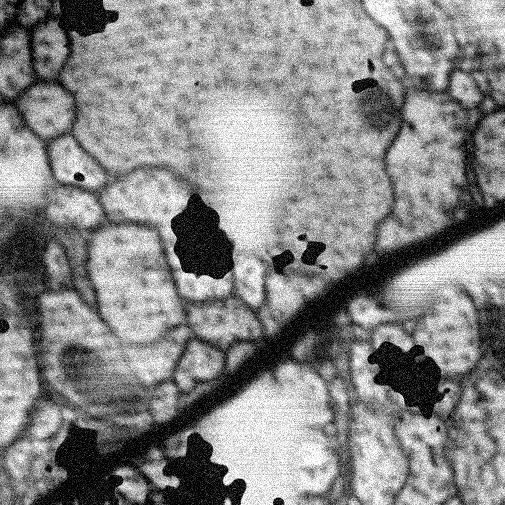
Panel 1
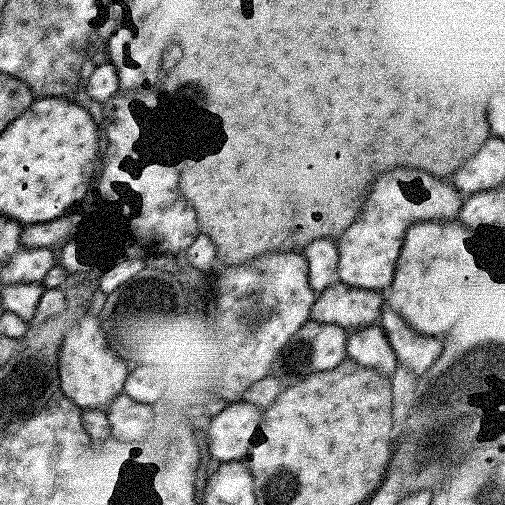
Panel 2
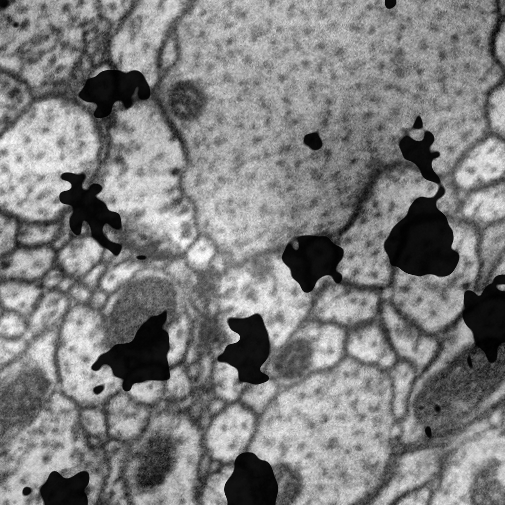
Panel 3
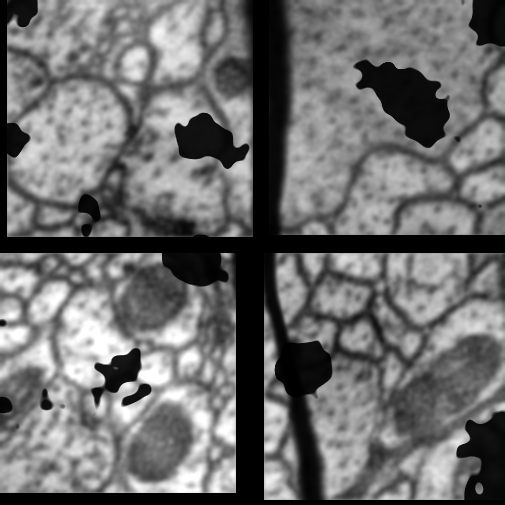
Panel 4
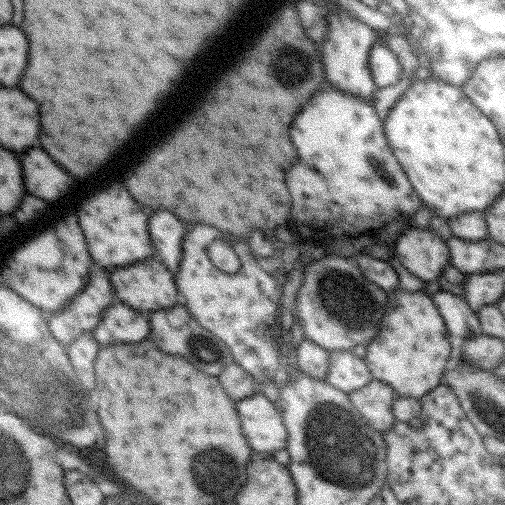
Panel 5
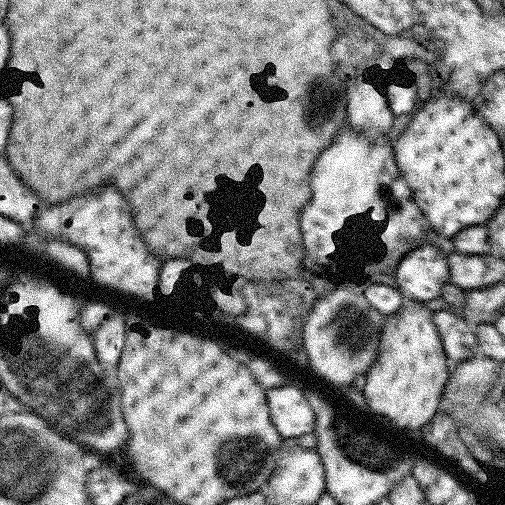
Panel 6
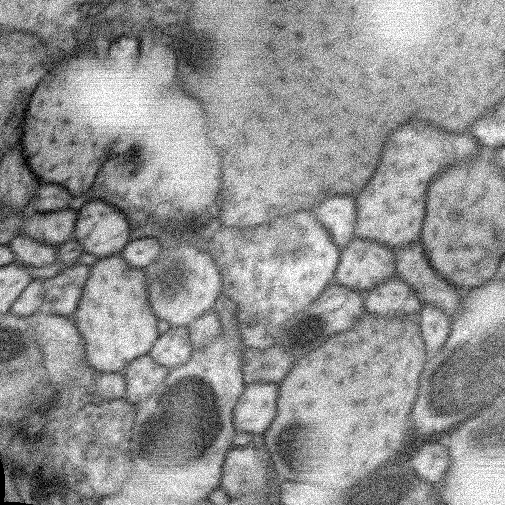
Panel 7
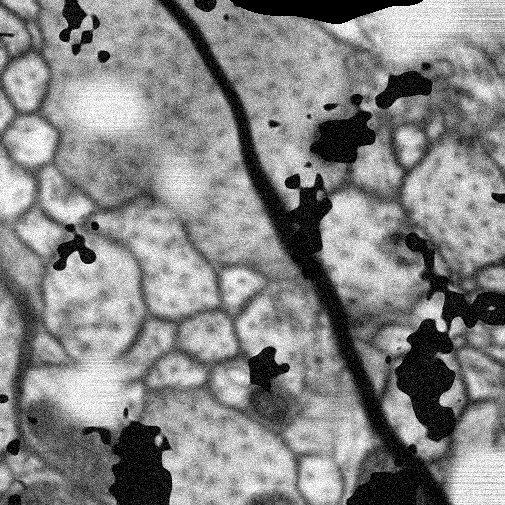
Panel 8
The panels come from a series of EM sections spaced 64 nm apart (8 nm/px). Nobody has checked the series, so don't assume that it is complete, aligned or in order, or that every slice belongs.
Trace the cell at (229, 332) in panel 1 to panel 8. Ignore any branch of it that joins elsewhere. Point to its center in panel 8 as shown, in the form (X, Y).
(210, 337)

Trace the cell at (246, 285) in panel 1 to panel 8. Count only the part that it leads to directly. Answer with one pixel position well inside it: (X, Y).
(242, 283)

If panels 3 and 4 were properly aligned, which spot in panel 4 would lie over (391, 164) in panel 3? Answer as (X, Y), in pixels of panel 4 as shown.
(383, 149)

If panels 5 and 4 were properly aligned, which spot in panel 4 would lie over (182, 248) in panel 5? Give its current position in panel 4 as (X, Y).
(296, 261)

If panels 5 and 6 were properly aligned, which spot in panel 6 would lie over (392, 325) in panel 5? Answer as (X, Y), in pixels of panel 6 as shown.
(391, 350)

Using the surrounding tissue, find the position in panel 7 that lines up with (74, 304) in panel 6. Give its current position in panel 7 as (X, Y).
(471, 296)

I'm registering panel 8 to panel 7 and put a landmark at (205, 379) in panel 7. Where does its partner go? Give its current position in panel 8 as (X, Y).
(372, 448)

